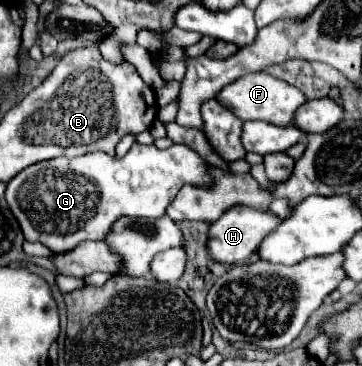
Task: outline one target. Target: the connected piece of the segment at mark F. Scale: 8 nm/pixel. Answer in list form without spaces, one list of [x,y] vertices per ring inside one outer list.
[[[256,72],[256,74],[246,74],[242,78],[238,78],[236,82],[228,84],[220,94],[218,100],[222,104],[226,104],[226,108],[234,110],[234,116],[238,116],[242,122],[248,120],[264,120],[276,126],[288,126],[294,122],[294,112],[298,110],[298,106],[302,106],[306,102],[306,96],[302,94],[302,90],[298,90],[296,86],[278,80],[266,72]]]

